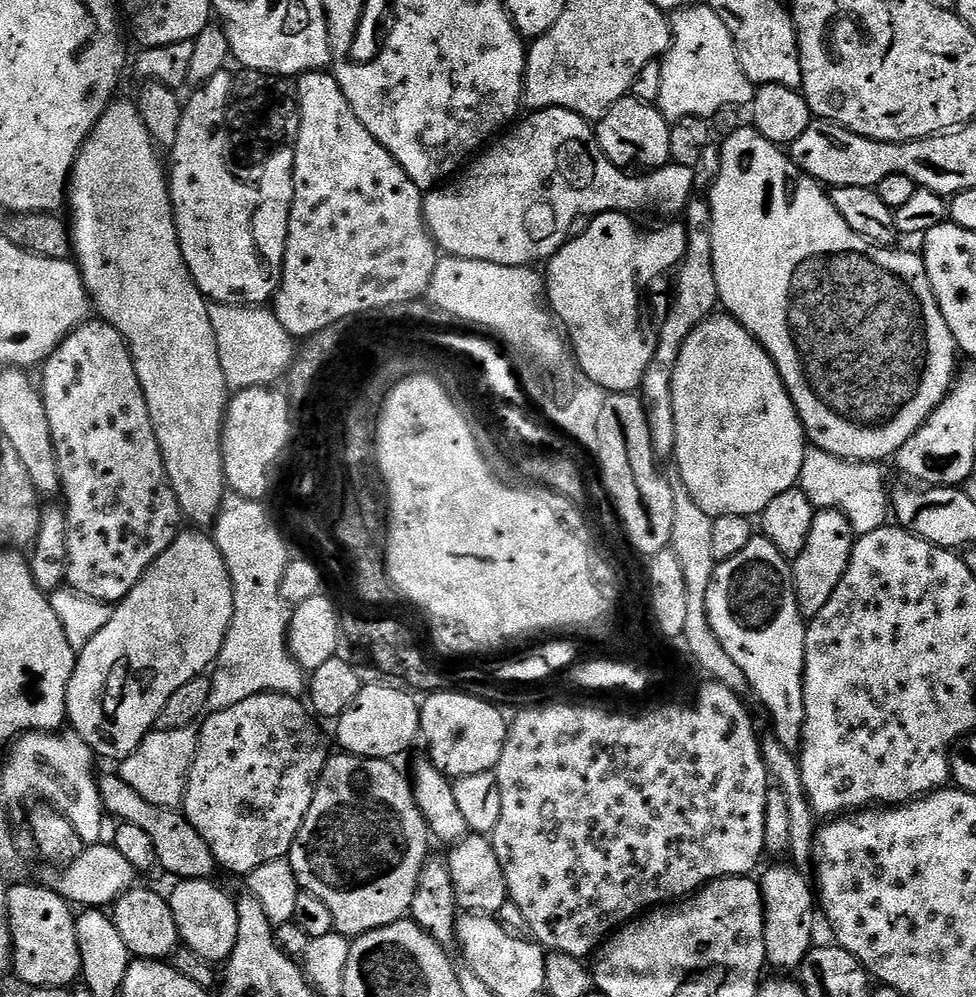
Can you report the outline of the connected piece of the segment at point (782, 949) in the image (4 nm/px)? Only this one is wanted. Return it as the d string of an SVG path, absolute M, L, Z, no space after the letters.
M776 862L773 868L764 872L764 880L759 881L760 894L764 897L764 954L769 965L776 968L799 969L808 951L814 946L812 935L816 932L816 916L818 920L818 900L814 895L813 885L796 868Z

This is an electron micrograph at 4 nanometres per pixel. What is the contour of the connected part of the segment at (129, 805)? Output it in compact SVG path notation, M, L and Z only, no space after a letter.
M119 774L101 775L98 785L103 811L109 817L117 816L115 818L117 821L133 824L141 830L146 830L150 842L154 842L157 865L184 864L183 875L189 880L203 880L211 877L212 871L217 871L218 865L216 859L212 857L210 846L202 838L202 834L198 834L198 830L194 830L192 823L184 817L183 811L172 806L163 808L157 804L146 802Z

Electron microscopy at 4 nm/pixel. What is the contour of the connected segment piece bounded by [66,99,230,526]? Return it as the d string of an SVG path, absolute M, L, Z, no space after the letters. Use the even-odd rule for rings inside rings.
M130 99L120 100L109 104L102 118L94 126L94 130L88 135L88 141L80 147L78 158L72 167L72 179L66 193L66 204L72 207L72 220L70 219L70 239L74 253L75 263L80 270L80 277L88 291L91 303L98 311L99 319L104 323L114 326L122 334L122 338L128 344L132 352L132 361L138 374L138 382L146 394L146 406L150 410L150 418L154 426L154 434L158 438L158 444L164 455L164 465L168 475L168 485L180 503L180 510L185 521L193 520L193 525L211 525L216 515L220 512L220 504L226 495L226 481L224 478L224 454L222 451L222 429L228 401L230 399L230 385L224 377L222 362L218 358L218 342L214 338L214 326L212 325L212 312L209 301L198 290L190 270L186 266L186 258L180 249L178 234L176 233L176 219L172 213L172 194L170 180L166 175L166 164L160 161L161 153L157 145L153 143L151 134L147 132L142 118L139 116L137 105Z

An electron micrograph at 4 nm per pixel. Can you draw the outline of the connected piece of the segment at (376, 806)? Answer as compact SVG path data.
M347 754L339 755L333 755L329 759L328 765L322 770L320 779L316 781L316 789L314 790L314 798L310 802L310 810L306 810L306 818L294 838L292 850L288 853L286 859L292 865L296 875L296 883L300 885L301 889L307 895L314 896L325 904L326 910L332 915L335 931L349 938L355 938L366 934L370 930L378 930L382 926L390 926L390 922L398 922L409 915L424 864L430 858L430 852L428 852L430 833L428 823L424 821L424 815L416 801L413 781L409 777L407 780L395 768L395 763L392 760L375 760L365 756L350 756Z

